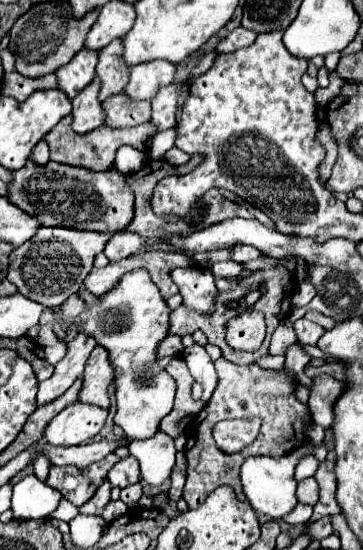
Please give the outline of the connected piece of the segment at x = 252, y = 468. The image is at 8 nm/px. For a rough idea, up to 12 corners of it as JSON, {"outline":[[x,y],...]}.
{"outline":[[247,458],[241,482],[255,512],[281,520],[297,506],[297,462]]}

